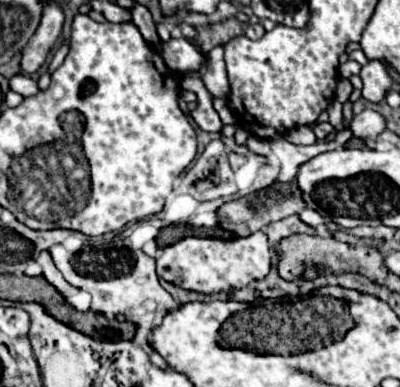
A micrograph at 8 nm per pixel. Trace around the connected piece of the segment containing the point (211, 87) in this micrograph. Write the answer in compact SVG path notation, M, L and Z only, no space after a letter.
M216 45L208 55L206 55L206 73L202 77L206 89L214 97L226 99L230 95L228 87L228 77L226 77L226 67L224 67L224 47Z

